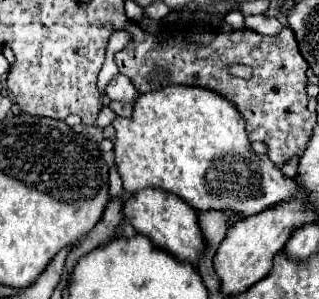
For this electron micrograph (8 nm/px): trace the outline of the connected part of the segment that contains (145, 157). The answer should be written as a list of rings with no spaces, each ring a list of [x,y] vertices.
[[[171,86],[159,92],[141,94],[139,102],[133,106],[133,116],[115,118],[111,124],[117,132],[113,140],[115,164],[123,178],[123,190],[129,194],[143,188],[161,188],[183,198],[195,210],[225,212],[227,222],[233,226],[251,214],[289,200],[297,192],[293,178],[283,178],[281,170],[277,170],[267,156],[259,156],[251,150],[243,116],[239,116],[235,106],[223,100],[223,96],[215,96],[215,92],[191,86]]]

